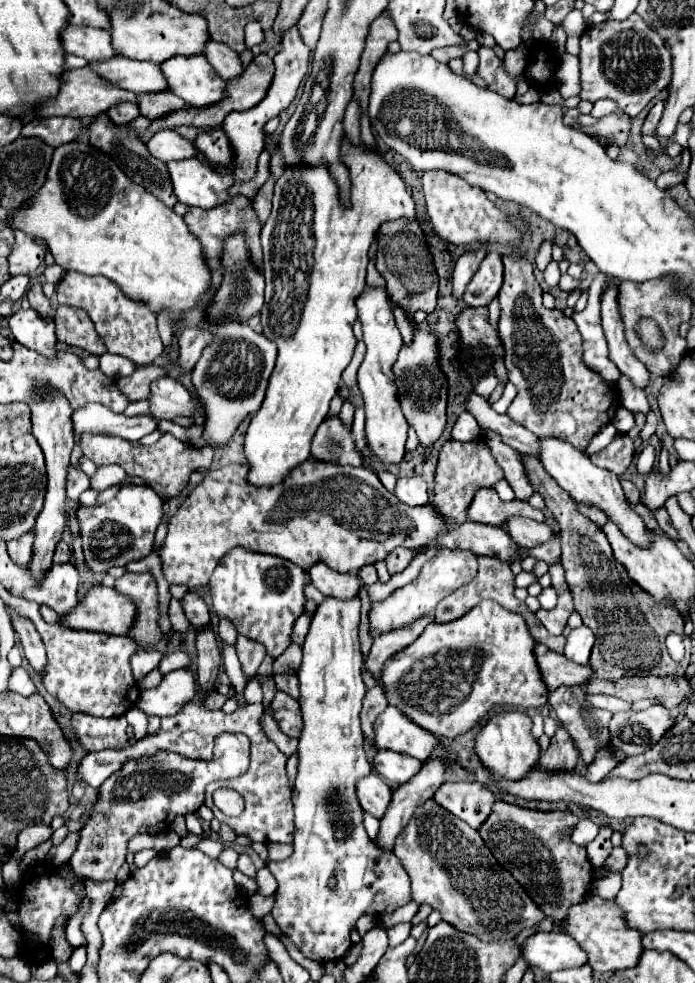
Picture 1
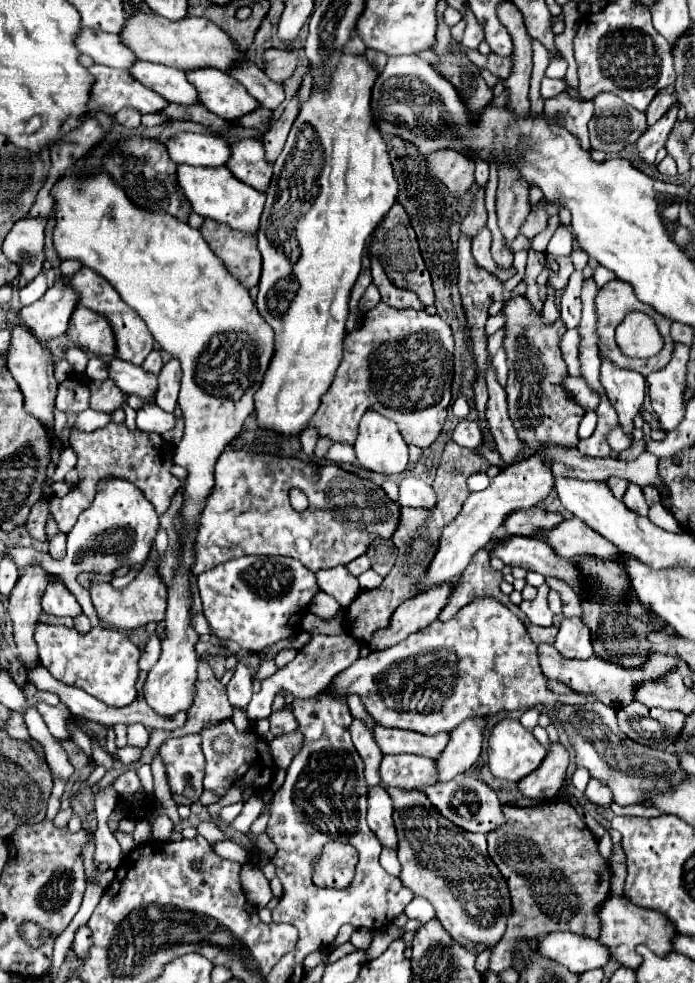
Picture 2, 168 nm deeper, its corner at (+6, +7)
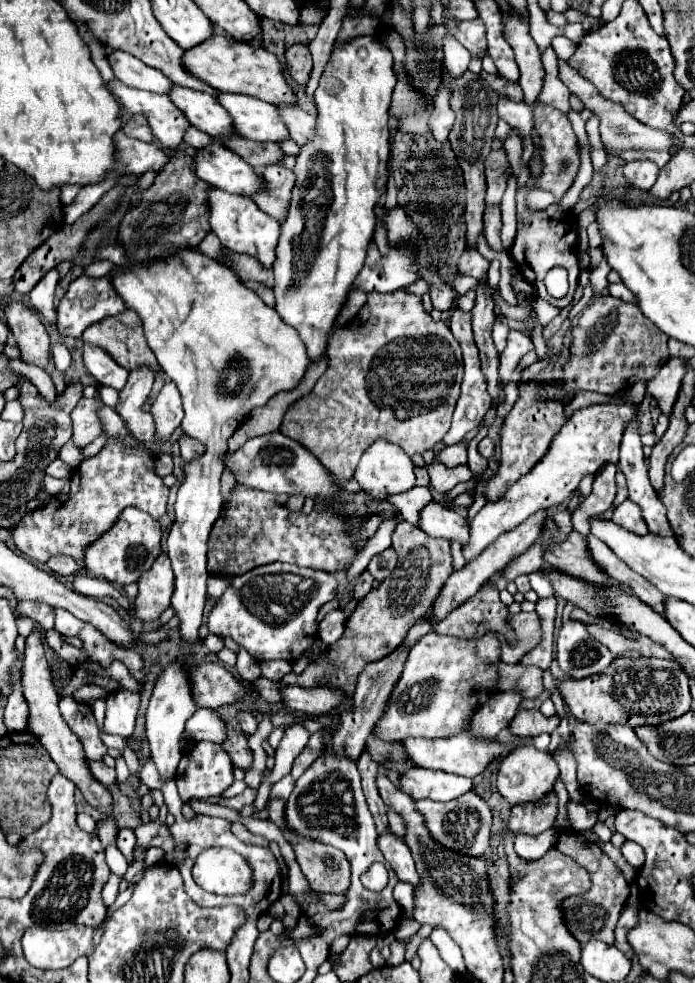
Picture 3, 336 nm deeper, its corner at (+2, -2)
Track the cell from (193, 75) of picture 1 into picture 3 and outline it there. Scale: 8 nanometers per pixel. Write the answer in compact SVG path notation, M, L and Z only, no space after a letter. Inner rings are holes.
M218 93L218 101L228 109L234 119L234 127L242 137L260 143L282 143L290 137L288 127L274 105L234 93Z

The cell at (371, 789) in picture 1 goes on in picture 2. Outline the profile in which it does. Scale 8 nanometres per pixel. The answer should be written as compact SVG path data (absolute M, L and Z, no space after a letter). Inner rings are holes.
M374 786L368 790L368 826L378 836L382 846L396 848L396 830L392 822L392 800L386 788Z

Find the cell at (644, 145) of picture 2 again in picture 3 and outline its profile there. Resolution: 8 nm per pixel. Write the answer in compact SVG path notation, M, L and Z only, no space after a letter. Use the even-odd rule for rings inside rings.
M634 161L624 165L624 177L628 187L638 191L650 189L658 177L658 171L660 171L658 165L652 161Z

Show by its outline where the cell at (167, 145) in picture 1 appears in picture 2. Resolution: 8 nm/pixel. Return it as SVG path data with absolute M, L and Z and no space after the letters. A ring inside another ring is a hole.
M192 132L174 134L168 142L164 142L164 148L176 164L224 166L230 158L230 148L222 138Z

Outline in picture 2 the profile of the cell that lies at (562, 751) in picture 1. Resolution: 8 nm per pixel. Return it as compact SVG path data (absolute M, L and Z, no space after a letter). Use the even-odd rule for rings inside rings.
M552 742L548 746L548 754L542 760L542 764L532 770L528 776L524 776L518 782L520 792L526 798L554 798L560 786L564 784L568 768L568 752L560 742Z

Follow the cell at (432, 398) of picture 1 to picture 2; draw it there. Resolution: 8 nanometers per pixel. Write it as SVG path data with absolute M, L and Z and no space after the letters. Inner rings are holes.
M384 302L368 310L358 328L344 338L344 358L336 370L336 378L330 390L322 396L322 404L310 420L310 426L318 430L320 436L330 436L334 442L354 444L358 434L358 420L366 408L374 408L380 414L394 420L400 428L400 434L408 444L418 448L428 448L440 434L446 408L450 404L450 390L454 378L454 338L450 326L440 316L430 316L426 312L416 312L412 308L398 310Z

